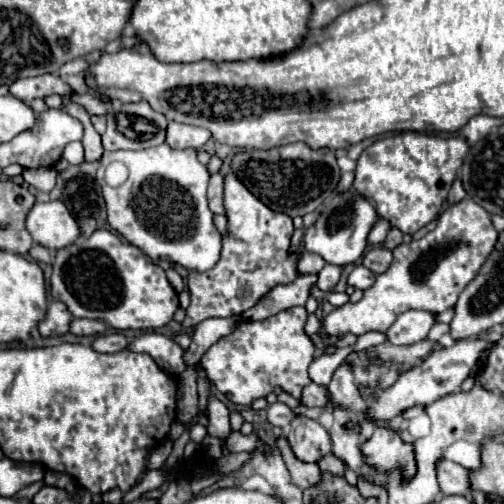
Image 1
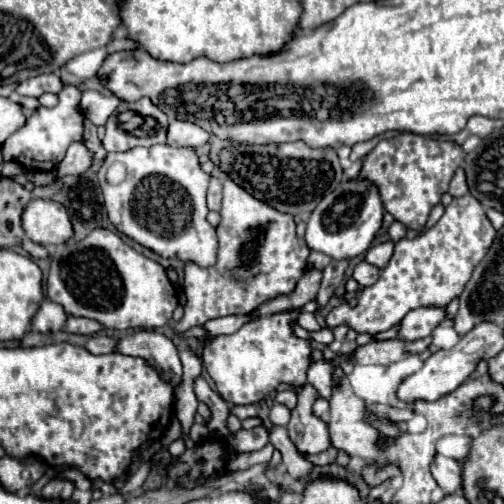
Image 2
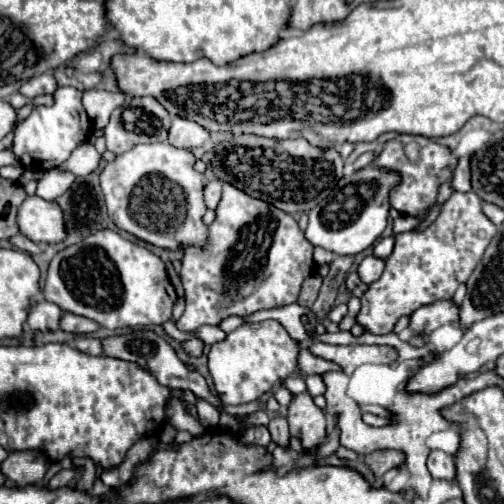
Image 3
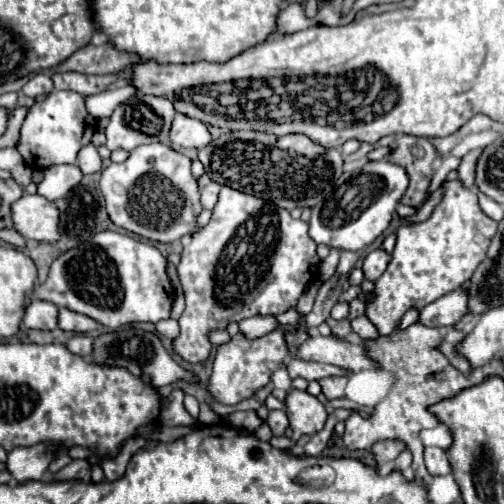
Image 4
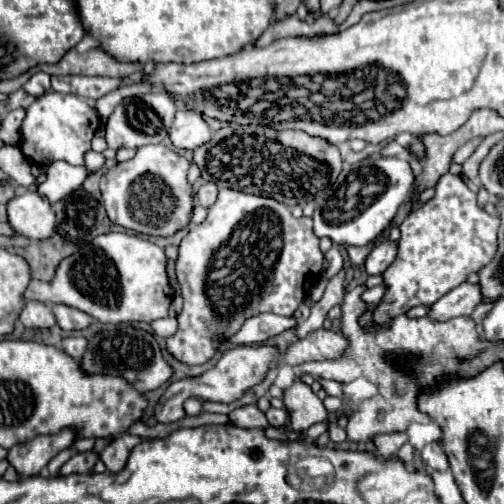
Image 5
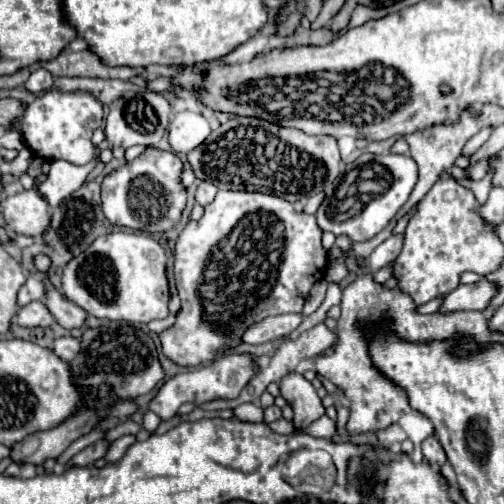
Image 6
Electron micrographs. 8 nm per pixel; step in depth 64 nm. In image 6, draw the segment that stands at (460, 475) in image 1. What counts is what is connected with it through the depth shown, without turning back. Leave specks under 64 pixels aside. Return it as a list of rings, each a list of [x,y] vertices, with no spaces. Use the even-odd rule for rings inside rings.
[[[430,436],[422,442],[422,454],[426,458],[426,462],[430,462],[432,466],[444,466],[446,464],[446,454],[438,442],[438,438]]]

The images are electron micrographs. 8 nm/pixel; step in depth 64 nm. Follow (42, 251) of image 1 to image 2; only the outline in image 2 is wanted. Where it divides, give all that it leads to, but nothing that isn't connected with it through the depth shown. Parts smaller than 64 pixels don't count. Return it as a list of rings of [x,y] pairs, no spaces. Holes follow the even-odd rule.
[[[28,238],[22,242],[22,248],[24,248],[32,258],[48,258],[48,250],[46,250],[44,246],[28,240]]]

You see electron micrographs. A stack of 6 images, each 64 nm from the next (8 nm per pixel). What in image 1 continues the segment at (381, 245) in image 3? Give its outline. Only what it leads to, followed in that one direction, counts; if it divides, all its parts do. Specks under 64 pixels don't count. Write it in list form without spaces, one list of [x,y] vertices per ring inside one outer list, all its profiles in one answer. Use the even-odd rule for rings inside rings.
[[[372,248],[364,254],[362,264],[374,274],[384,274],[392,264],[392,252],[386,248]]]

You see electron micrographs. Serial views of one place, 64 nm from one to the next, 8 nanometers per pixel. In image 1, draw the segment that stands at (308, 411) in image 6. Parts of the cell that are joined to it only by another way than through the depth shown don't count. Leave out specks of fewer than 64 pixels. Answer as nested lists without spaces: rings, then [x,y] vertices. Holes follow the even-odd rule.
[[[308,384],[302,392],[302,404],[328,404],[328,390],[318,384]],[[294,416],[290,426],[292,430],[286,438],[300,462],[318,462],[332,452],[330,434],[316,420]]]

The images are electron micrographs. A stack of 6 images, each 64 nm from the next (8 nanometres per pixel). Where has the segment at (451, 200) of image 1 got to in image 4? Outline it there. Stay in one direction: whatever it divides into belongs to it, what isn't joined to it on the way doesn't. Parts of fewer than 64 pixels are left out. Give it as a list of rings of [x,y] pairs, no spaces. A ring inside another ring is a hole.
[[[472,150],[468,152],[458,166],[458,180],[464,184],[464,188],[472,188],[474,186],[474,168],[476,168],[476,160],[480,156],[480,150]]]

